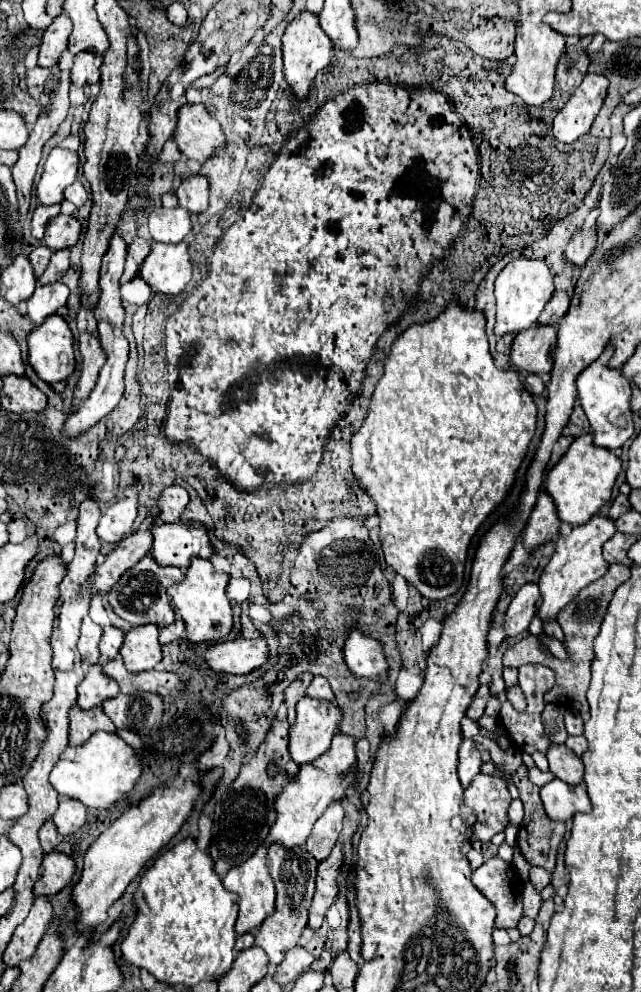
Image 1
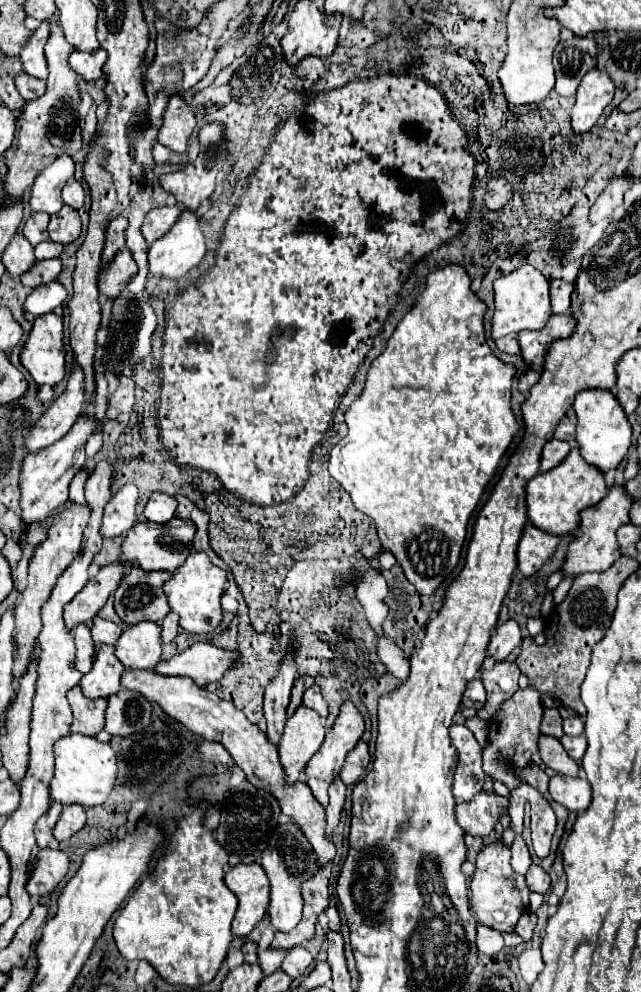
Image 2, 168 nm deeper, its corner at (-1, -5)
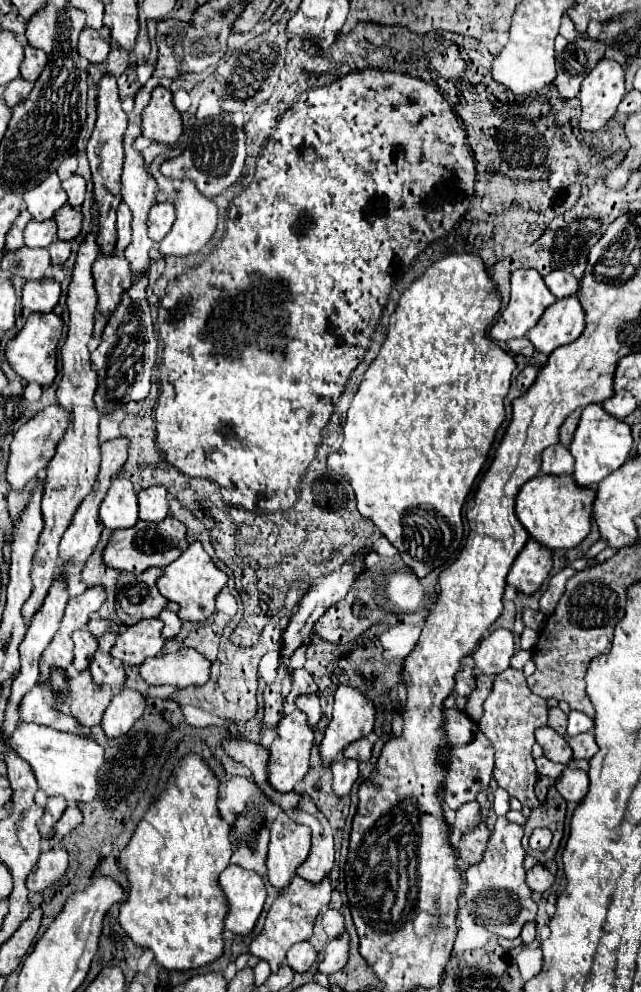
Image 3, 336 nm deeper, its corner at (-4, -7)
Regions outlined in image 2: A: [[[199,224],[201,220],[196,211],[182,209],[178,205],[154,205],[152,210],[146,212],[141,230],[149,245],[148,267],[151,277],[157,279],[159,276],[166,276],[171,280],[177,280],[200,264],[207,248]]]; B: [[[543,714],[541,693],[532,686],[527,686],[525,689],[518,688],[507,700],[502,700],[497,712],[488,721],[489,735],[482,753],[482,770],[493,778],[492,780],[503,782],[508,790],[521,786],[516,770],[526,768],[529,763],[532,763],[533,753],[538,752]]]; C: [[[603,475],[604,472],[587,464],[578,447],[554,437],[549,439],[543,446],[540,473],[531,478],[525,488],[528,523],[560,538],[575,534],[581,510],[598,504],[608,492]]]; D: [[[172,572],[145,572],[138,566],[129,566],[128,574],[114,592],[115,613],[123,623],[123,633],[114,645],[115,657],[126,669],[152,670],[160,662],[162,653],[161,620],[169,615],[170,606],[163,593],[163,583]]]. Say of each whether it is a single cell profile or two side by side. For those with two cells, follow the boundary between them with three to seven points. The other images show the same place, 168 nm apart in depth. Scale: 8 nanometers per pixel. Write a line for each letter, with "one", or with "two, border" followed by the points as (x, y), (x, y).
A: two, border (182, 209), (170, 228), (149, 245)
B: one
C: two, border (573, 446), (559, 463), (551, 469), (540, 473)
D: two, border (159, 623), (144, 620), (132, 625), (123, 626)

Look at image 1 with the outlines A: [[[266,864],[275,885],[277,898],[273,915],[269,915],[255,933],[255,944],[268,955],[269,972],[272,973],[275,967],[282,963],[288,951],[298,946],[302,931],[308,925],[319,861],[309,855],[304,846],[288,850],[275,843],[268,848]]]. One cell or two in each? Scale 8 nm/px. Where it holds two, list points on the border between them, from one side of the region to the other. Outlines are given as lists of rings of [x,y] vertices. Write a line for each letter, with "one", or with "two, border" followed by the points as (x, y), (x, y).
A: one

